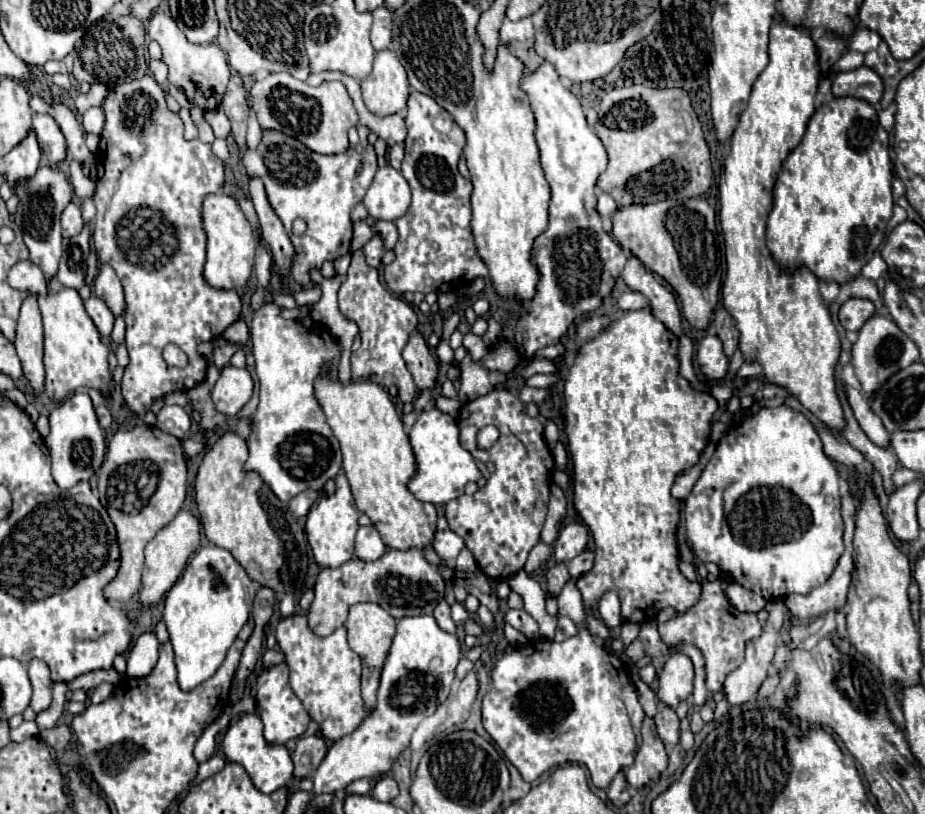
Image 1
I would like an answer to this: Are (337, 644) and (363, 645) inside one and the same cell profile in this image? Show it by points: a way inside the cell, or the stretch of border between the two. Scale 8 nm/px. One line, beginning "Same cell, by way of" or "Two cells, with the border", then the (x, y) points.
Two cells, with the border (344, 625), (348, 634), (349, 646), (361, 657), (362, 660), (361, 690), (367, 712)

